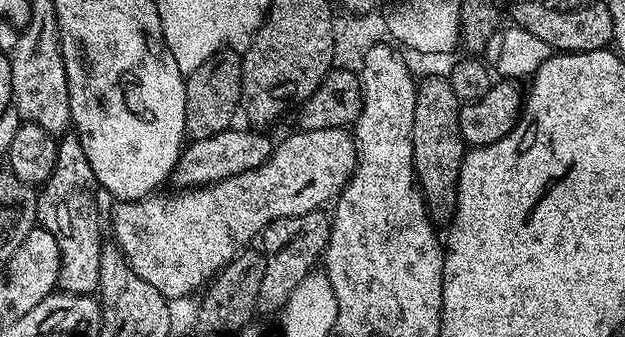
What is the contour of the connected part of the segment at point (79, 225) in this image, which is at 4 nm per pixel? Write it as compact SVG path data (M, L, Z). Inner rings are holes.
M65 134L57 140L55 170L47 178L37 197L37 224L45 228L59 242L61 273L57 279L60 291L88 296L99 286L99 258L101 257L101 220L97 217L99 185L83 154L83 146L76 135Z

